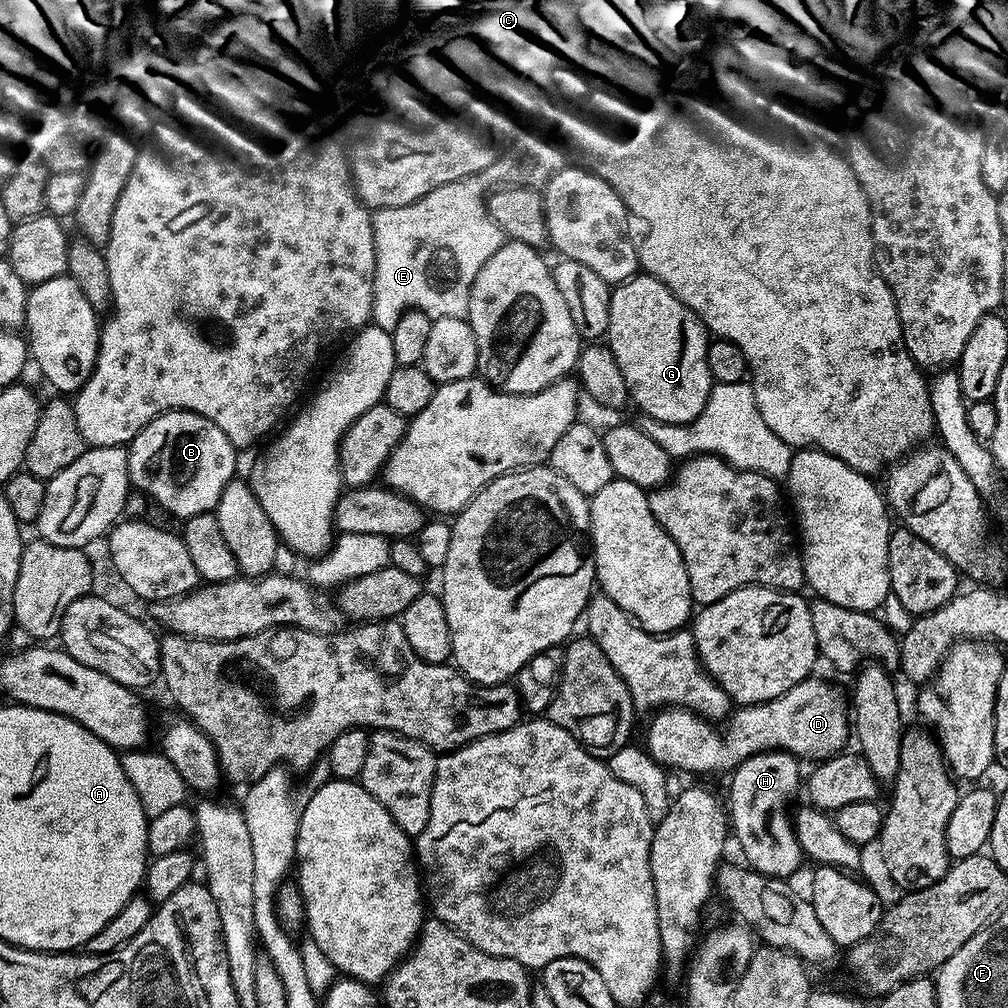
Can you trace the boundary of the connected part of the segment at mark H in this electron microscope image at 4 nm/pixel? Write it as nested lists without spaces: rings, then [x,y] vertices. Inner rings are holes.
[[[779,750],[759,752],[745,758],[730,776],[732,781],[728,784],[728,800],[726,796],[726,815],[730,821],[730,828],[734,833],[734,840],[740,843],[740,848],[744,851],[745,858],[743,857],[743,859],[746,861],[747,867],[754,872],[761,872],[763,876],[792,878],[792,875],[799,870],[800,863],[805,863],[806,860],[796,837],[794,816],[790,808],[788,812],[788,799],[799,788],[800,791],[802,788],[800,764],[801,761],[790,752],[781,752]]]

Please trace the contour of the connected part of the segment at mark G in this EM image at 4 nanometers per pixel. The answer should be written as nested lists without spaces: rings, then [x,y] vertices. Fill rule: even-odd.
[[[637,274],[612,288],[606,343],[614,354],[614,362],[618,362],[618,370],[622,370],[622,378],[626,378],[629,401],[636,403],[644,416],[671,424],[689,424],[702,414],[714,383],[708,365],[710,333],[698,314],[685,306],[661,280]]]

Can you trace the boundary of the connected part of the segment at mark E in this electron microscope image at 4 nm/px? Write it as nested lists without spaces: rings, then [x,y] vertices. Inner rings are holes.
[[[481,174],[471,176],[470,178],[462,178],[458,182],[446,182],[446,186],[438,186],[438,190],[430,190],[430,194],[426,194],[418,202],[414,202],[410,206],[402,206],[401,208],[377,208],[372,212],[372,229],[374,230],[374,240],[376,246],[376,274],[375,274],[375,300],[372,307],[371,323],[377,324],[379,328],[391,329],[398,326],[398,318],[402,318],[404,312],[417,311],[425,312],[430,317],[437,316],[462,316],[467,317],[468,303],[470,302],[470,292],[472,283],[476,275],[486,262],[496,253],[499,248],[506,243],[506,237],[494,222],[494,218],[490,218],[488,213],[487,199],[490,195],[490,187],[488,188],[487,175]]]

